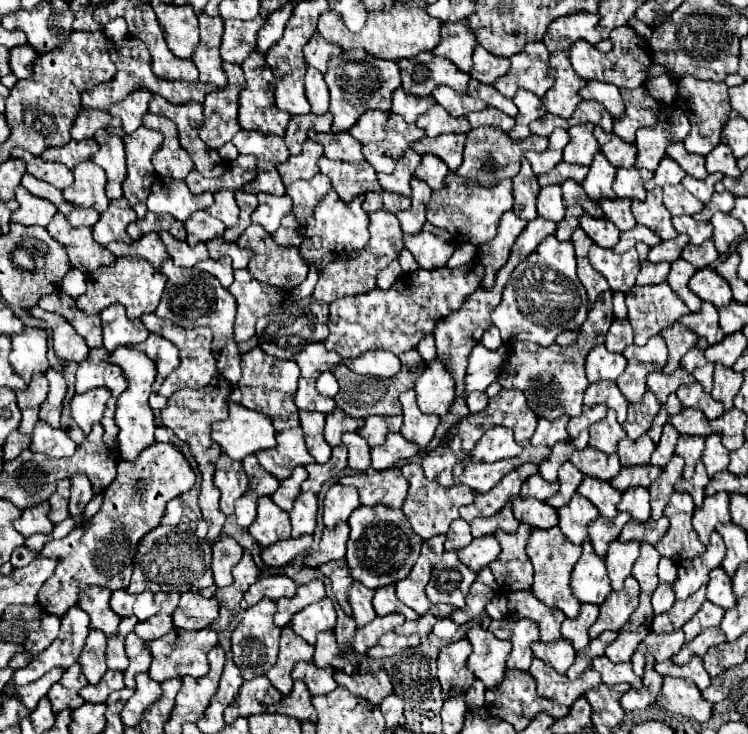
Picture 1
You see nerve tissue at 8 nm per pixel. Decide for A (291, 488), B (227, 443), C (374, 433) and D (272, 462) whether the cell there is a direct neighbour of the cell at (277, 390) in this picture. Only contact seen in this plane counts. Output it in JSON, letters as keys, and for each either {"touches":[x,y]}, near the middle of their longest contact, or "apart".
{"A":"apart","B":{"touches":[262,413]},"C":"apart","D":{"touches":[287,429]}}

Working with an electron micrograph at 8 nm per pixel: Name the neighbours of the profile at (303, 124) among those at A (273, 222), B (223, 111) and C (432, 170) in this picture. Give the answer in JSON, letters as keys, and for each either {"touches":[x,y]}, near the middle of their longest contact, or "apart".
{"A":"apart","B":"apart","C":"apart"}

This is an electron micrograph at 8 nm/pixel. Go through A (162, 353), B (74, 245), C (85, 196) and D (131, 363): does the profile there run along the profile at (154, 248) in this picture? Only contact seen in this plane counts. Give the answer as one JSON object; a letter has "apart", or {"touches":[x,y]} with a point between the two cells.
{"A":"apart","B":{"touches":[110,252]},"C":"apart","D":"apart"}

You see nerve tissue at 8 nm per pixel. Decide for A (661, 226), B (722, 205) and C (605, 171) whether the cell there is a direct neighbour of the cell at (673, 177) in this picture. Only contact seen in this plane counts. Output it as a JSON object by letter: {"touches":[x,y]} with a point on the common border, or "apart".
{"A":{"touches":[653,187]},"B":"apart","C":"apart"}

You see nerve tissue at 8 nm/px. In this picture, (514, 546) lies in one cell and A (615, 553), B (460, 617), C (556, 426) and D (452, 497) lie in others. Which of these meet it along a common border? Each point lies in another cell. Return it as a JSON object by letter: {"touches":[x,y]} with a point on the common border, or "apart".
{"A":"apart","B":{"touches":[494,578]},"C":"apart","D":"apart"}

